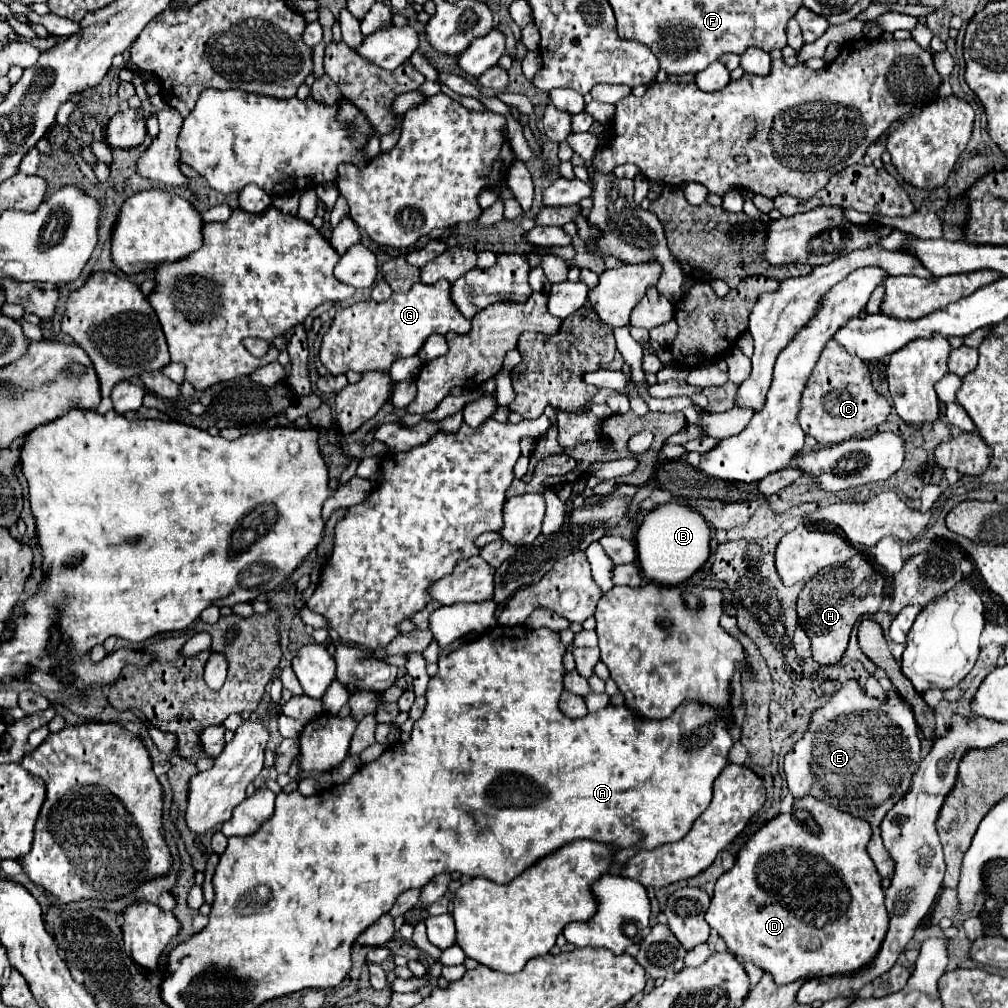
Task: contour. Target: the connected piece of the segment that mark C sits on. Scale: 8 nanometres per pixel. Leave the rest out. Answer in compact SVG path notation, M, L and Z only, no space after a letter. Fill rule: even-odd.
M830 339L808 379L806 393L802 397L800 425L804 433L812 435L818 443L842 443L850 437L860 437L862 433L866 435L872 427L882 425L890 411L890 403L872 387L868 363L848 355L842 345Z

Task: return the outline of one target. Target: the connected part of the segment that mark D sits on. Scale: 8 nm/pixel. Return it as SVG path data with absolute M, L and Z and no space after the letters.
M806 795L802 799L794 801L792 811L788 813L780 813L774 819L770 819L768 823L764 823L748 841L746 845L738 851L736 855L736 863L730 871L726 871L724 875L720 875L720 879L716 881L714 887L714 895L710 901L710 907L706 911L706 921L712 929L718 931L718 935L726 941L728 951L732 951L740 961L746 963L754 963L756 967L760 967L762 971L772 973L774 981L778 985L786 985L790 981L796 981L800 977L828 977L828 975L846 975L846 973L854 973L860 967L864 967L870 959L874 959L874 955L878 953L878 947L888 931L888 913L884 905L884 891L880 885L880 875L866 851L866 845L872 837L872 829L868 825L868 821L860 819L860 817L852 817L850 813L844 813L820 799L814 799L812 795Z

